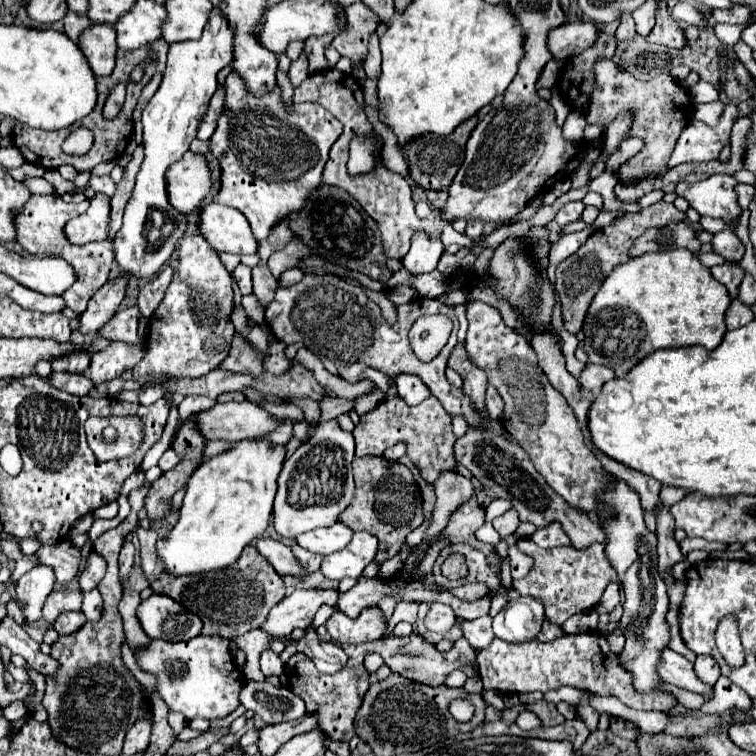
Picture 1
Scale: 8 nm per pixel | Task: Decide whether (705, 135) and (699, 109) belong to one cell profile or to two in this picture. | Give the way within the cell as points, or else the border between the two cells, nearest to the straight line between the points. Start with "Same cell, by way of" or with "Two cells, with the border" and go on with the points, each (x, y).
Two cells, with the border (693, 120), (704, 122), (709, 126), (717, 126), (726, 105)

